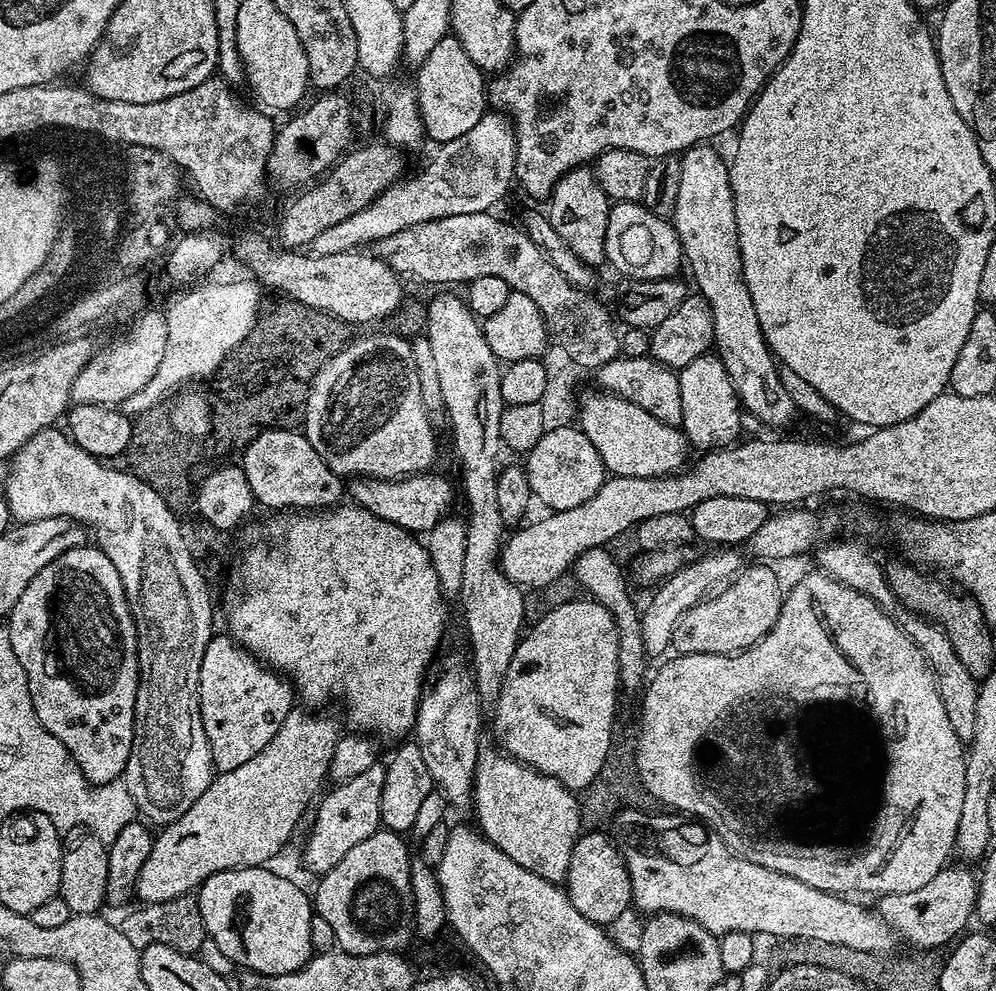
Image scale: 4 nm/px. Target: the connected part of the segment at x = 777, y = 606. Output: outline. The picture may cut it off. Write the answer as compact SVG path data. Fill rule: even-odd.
M764 562L753 565L753 568L745 567L735 580L701 600L680 619L672 635L672 648L677 653L731 656L733 652L751 648L764 638L774 622L778 622L778 614L784 605L785 589L780 589L780 580L772 569L775 567Z

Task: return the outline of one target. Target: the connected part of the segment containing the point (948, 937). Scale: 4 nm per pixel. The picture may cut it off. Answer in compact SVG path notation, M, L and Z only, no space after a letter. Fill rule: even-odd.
M945 866L938 874L934 874L934 878L930 878L930 882L926 882L926 886L918 886L918 890L906 894L879 897L878 915L892 927L893 933L899 939L901 936L906 943L913 944L914 947L918 948L916 950L927 950L932 946L942 946L943 944L951 945L965 931L963 928L967 926L968 919L973 919L978 891L977 873L975 871L972 873L968 869L971 867L968 866L960 866L964 868L952 867Z

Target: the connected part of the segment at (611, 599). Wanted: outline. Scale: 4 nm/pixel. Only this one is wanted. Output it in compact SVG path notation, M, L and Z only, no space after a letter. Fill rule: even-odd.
M607 547L586 550L577 558L574 565L574 573L576 572L577 582L588 591L585 593L587 593L591 599L596 600L602 606L606 606L606 608L610 610L610 614L616 623L616 628L620 632L620 641L618 642L618 678L620 679L620 688L623 689L623 691L637 691L636 693L639 693L641 689L645 687L646 681L650 676L650 668L648 672L650 653L646 650L646 642L642 642L642 630L640 629L641 613L638 611L638 604L636 608L635 602L632 601L631 594L628 593L629 581L626 579L626 576L626 581L624 581L624 576L620 573L620 568L616 565L615 558L612 557L608 551L609 549Z

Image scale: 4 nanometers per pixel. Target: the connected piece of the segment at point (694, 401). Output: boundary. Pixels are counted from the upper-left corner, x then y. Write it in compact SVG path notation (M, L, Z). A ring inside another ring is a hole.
M709 354L694 358L694 362L679 369L678 375L682 386L682 431L688 437L689 445L693 449L715 450L737 443L742 405L720 357Z

